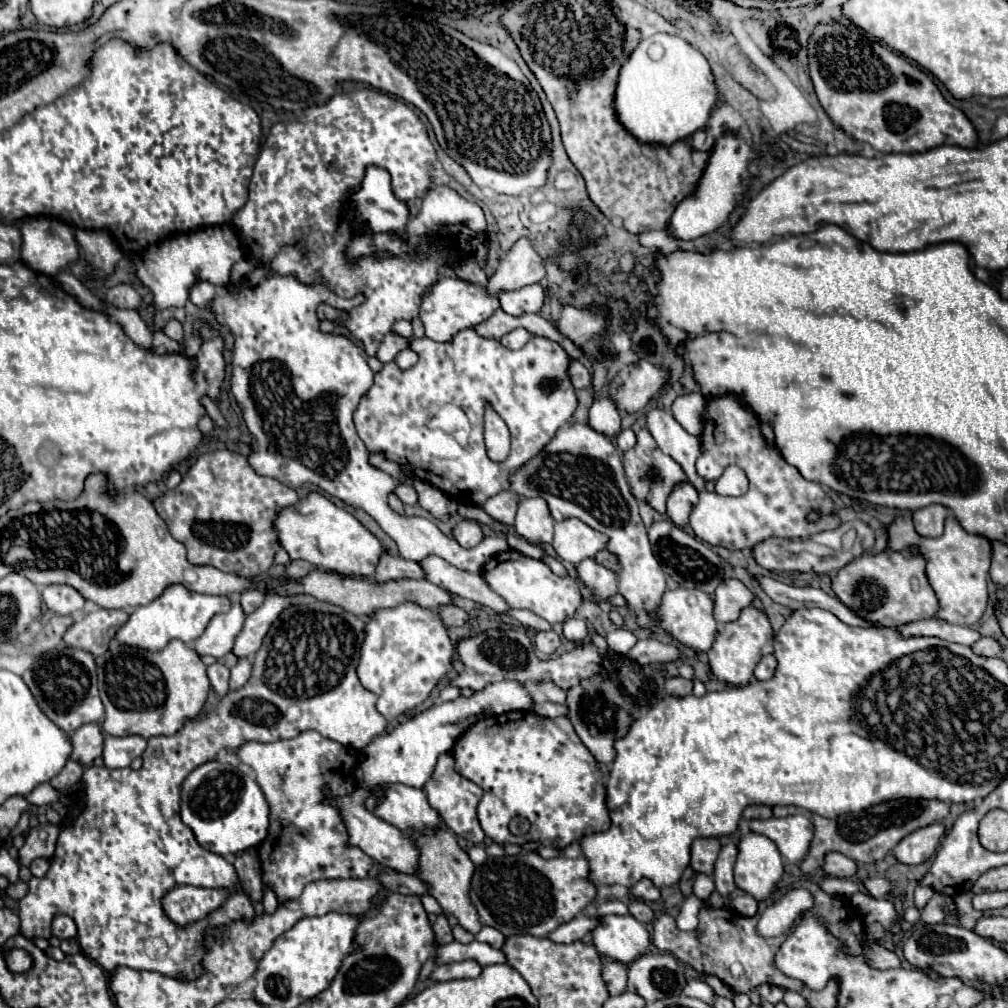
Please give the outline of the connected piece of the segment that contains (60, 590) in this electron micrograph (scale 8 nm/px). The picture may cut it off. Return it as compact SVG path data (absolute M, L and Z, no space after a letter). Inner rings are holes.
M64 584L46 586L42 590L42 600L56 614L72 614L72 612L76 612L76 610L80 610L84 606L82 594L76 588L64 586Z

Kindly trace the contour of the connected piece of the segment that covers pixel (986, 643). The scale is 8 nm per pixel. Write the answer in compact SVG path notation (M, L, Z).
M984 636L984 638L980 638L980 640L972 646L972 650L974 650L976 654L980 654L980 656L998 656L998 654L1002 652L1002 644L1000 644L996 638Z

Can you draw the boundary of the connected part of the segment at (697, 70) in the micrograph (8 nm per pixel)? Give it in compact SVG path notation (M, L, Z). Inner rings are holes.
M654 34L640 40L620 66L614 92L618 122L642 144L654 146L672 146L696 130L708 128L718 102L720 94L708 60L688 42L670 34Z

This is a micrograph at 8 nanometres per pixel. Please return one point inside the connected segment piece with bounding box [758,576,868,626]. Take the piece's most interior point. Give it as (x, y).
(790, 596)

